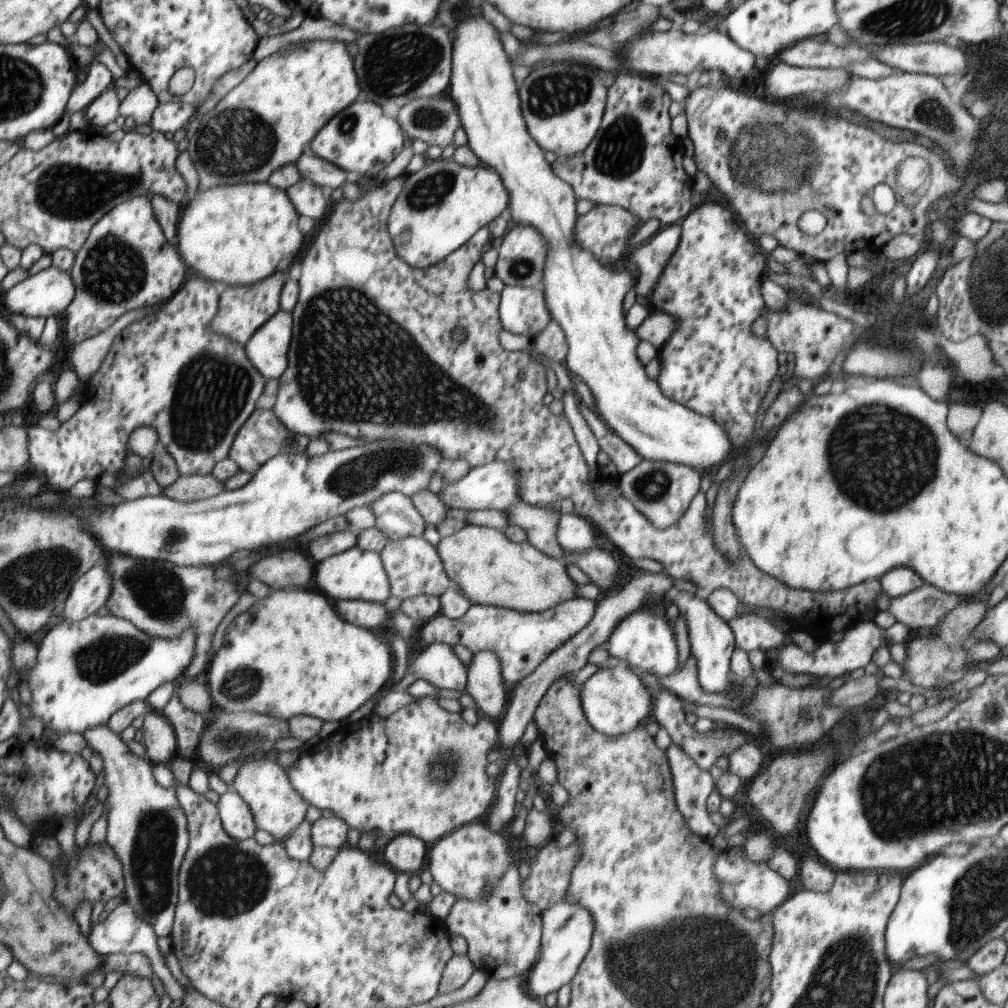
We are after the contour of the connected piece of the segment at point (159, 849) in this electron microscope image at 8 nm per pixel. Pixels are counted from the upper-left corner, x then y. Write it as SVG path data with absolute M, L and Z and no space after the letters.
M108 725L92 730L88 739L92 748L103 757L104 784L108 788L106 801L109 804L106 841L118 855L121 854L126 890L124 902L101 916L87 938L102 955L147 954L156 976L163 982L167 998L181 1002L185 998L185 988L171 974L167 958L159 948L159 938L171 937L173 933L180 887L179 872L190 849L187 815L179 802L177 788L189 784L193 760L178 754L167 762L166 768L173 774L174 781L169 788L163 788L153 776L155 764L148 758L139 758Z

